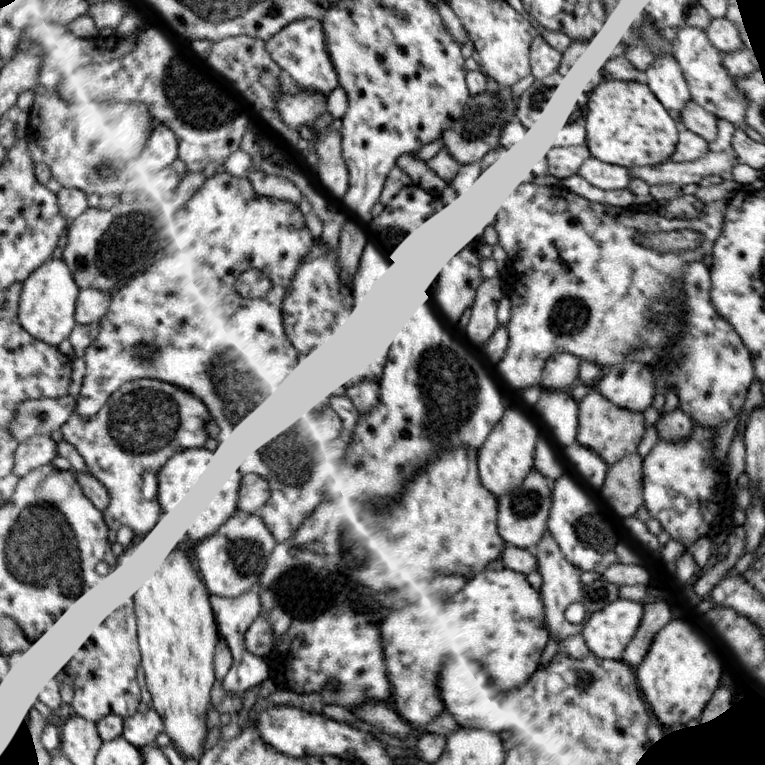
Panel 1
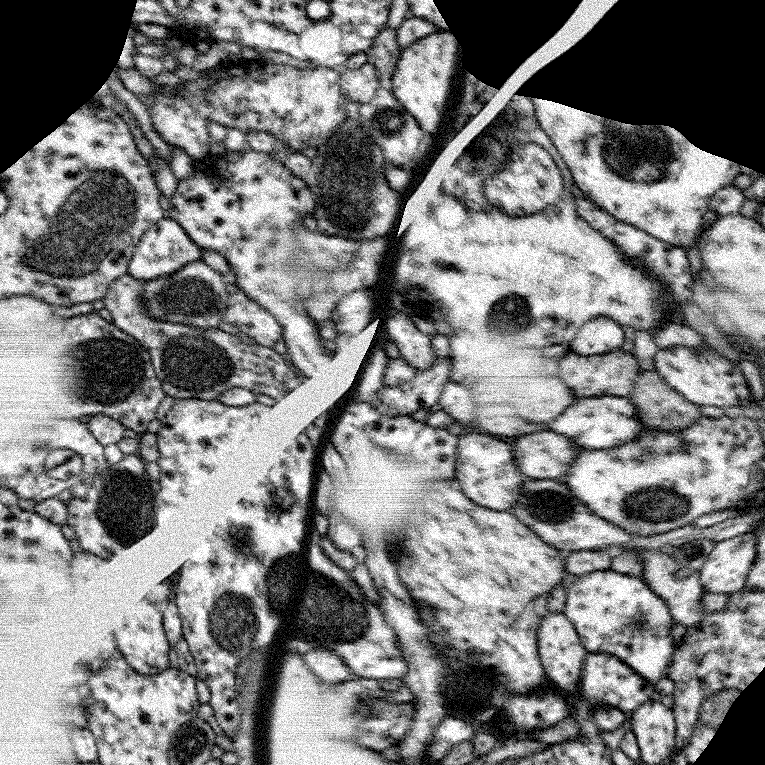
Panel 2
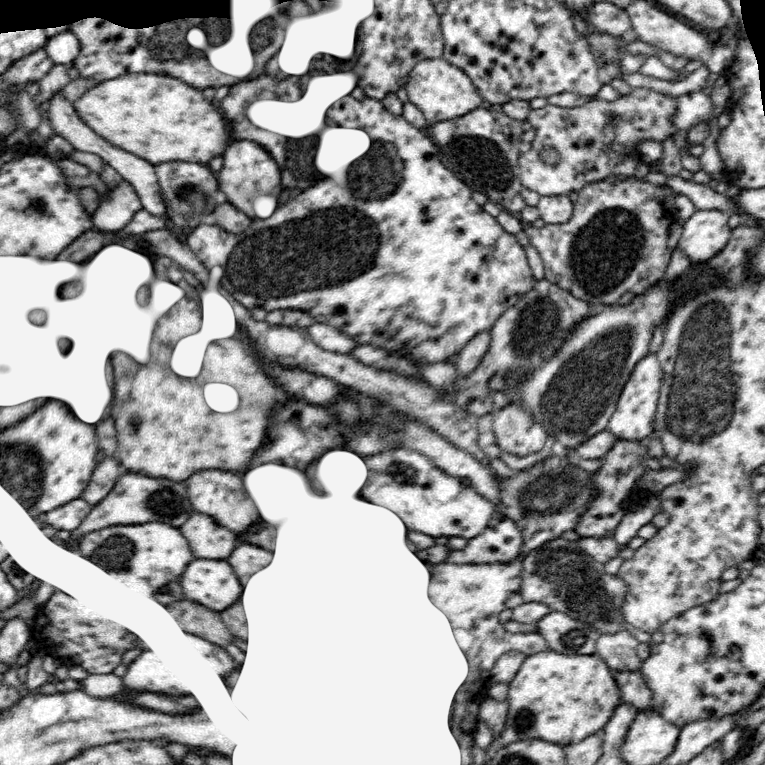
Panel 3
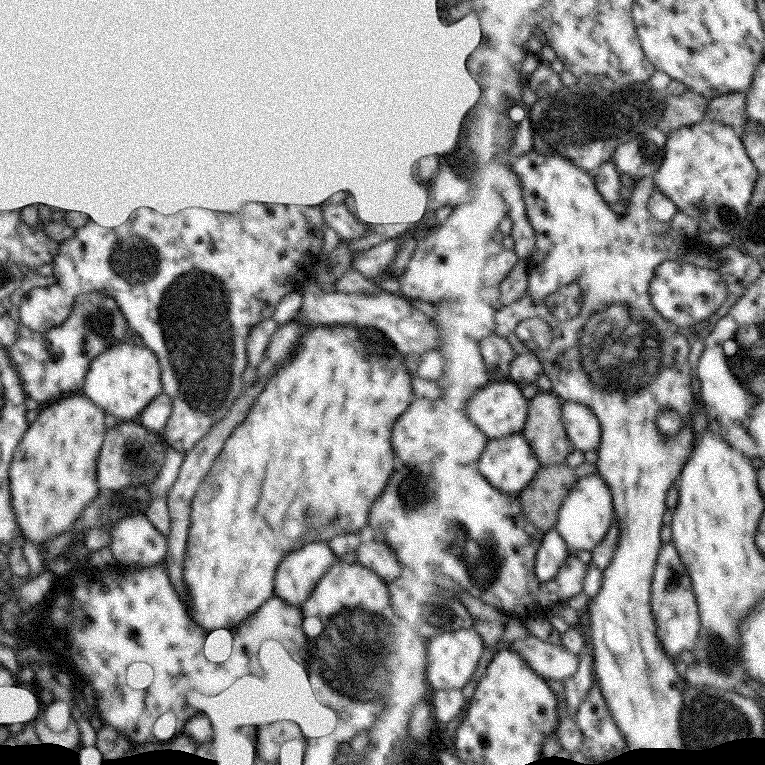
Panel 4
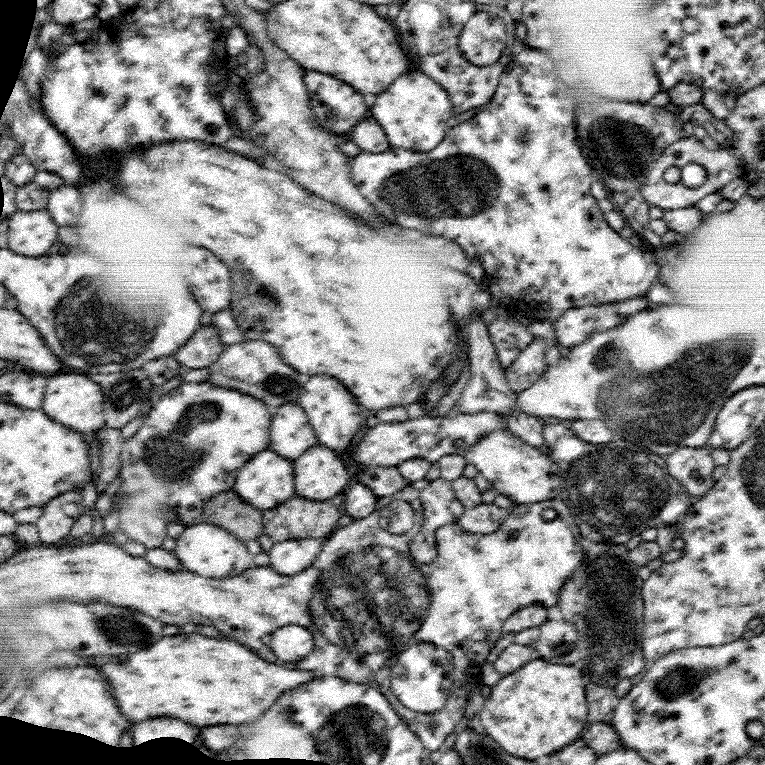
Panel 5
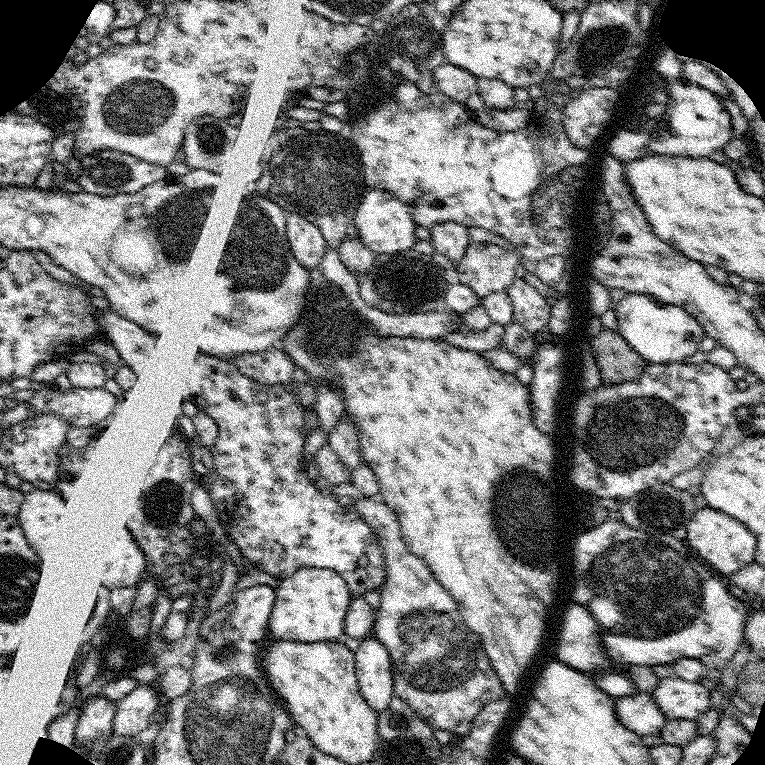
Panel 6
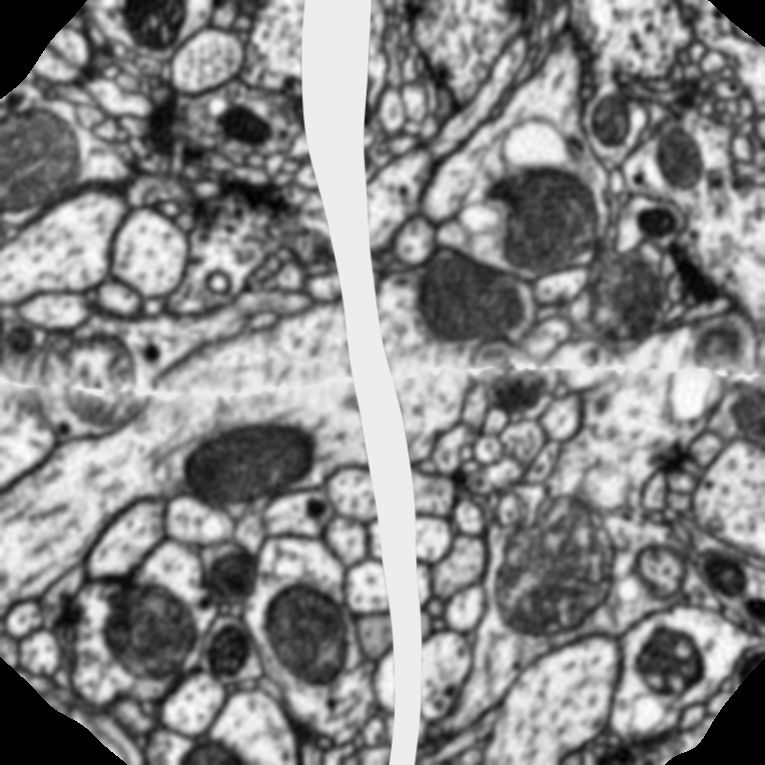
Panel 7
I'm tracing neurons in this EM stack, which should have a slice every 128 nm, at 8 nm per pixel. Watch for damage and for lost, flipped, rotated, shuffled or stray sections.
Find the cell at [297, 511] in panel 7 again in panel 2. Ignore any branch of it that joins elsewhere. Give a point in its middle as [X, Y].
[565, 525]

